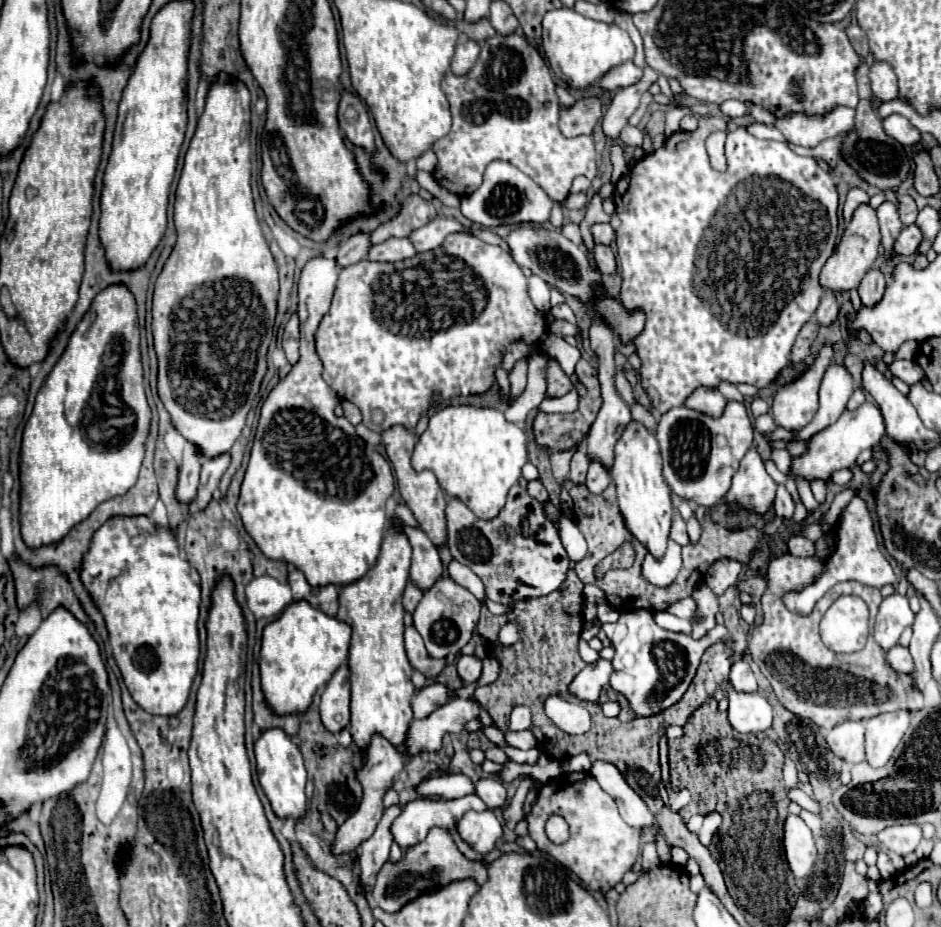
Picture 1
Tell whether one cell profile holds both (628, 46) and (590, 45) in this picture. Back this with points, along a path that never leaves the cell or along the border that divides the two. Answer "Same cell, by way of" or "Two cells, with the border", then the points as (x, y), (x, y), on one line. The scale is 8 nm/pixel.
Same cell, by way of (610, 48)

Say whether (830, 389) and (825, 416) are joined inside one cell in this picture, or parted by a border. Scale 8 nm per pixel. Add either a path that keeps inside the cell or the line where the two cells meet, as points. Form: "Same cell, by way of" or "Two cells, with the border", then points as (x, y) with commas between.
Same cell, by way of (835, 398), (824, 415)

